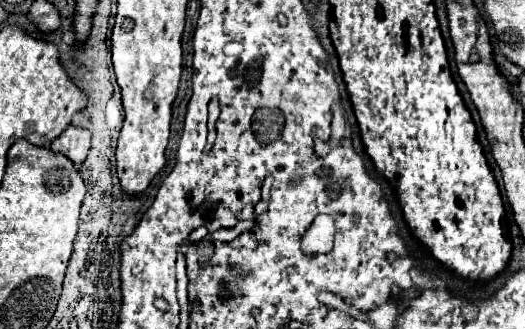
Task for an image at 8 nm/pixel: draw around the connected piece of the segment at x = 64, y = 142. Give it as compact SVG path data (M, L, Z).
M68 126L64 134L60 134L56 140L50 142L48 148L56 154L64 154L74 164L82 164L90 150L90 132L84 128Z

